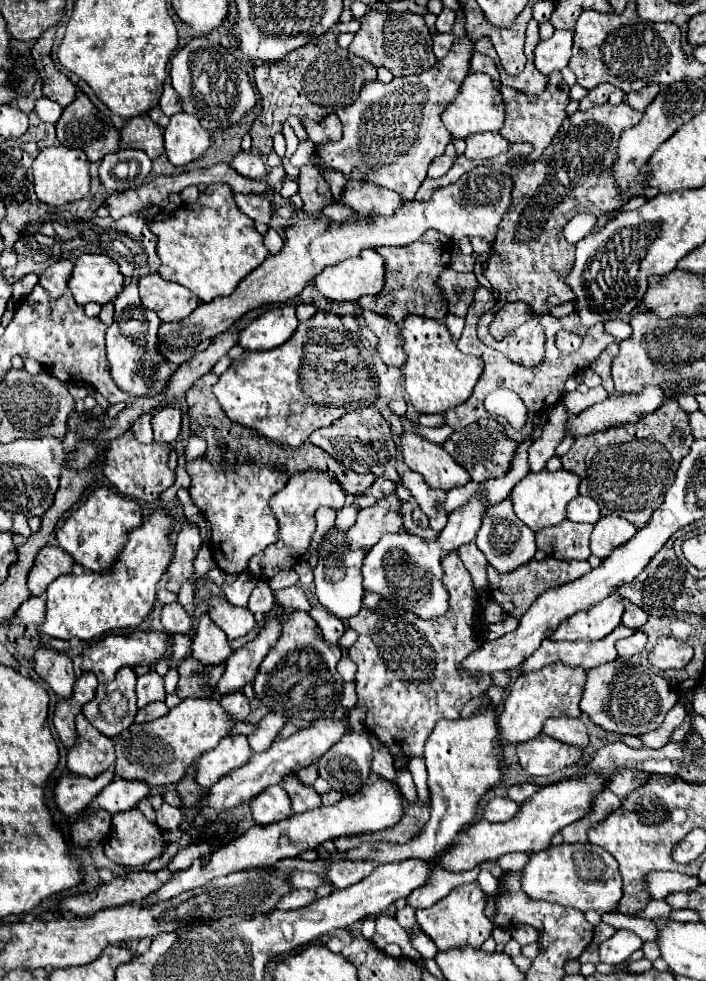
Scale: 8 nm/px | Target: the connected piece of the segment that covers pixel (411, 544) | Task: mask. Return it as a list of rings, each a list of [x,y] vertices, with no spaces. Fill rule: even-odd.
[[[484,497],[470,499],[470,503],[450,513],[448,525],[440,531],[436,539],[422,539],[404,529],[398,533],[384,535],[364,557],[362,563],[364,591],[378,593],[382,599],[390,601],[400,609],[412,611],[420,619],[436,619],[446,615],[450,605],[448,605],[448,589],[442,583],[444,579],[442,559],[452,551],[456,551],[458,547],[476,539],[484,511],[486,511]]]

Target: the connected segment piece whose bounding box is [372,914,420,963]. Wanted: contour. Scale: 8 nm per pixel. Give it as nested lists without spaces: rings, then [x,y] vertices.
[[[380,914],[374,917],[374,921],[376,921],[376,933],[374,933],[374,937],[372,937],[372,943],[374,943],[376,947],[384,949],[384,945],[396,943],[396,945],[400,945],[404,957],[408,957],[408,959],[414,961],[414,963],[420,961],[420,955],[410,947],[410,941],[408,941],[406,931],[398,925],[398,921],[396,921],[394,917]]]

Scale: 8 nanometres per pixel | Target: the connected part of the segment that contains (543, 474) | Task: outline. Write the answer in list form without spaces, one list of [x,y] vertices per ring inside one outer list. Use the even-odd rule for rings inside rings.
[[[542,469],[538,473],[530,471],[510,491],[514,513],[532,531],[538,531],[538,529],[548,527],[548,525],[556,525],[556,523],[566,519],[566,505],[568,505],[570,499],[574,499],[578,495],[578,487],[580,487],[580,477],[576,473],[572,473],[572,471],[566,471],[566,469],[560,469],[560,471],[554,471],[554,473],[548,471],[548,469]]]

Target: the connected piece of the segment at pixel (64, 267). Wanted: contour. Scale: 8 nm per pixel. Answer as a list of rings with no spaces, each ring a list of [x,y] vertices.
[[[68,259],[56,261],[52,263],[42,275],[40,275],[40,285],[52,295],[52,297],[60,297],[64,293],[68,293],[68,281],[72,275],[74,263]]]

